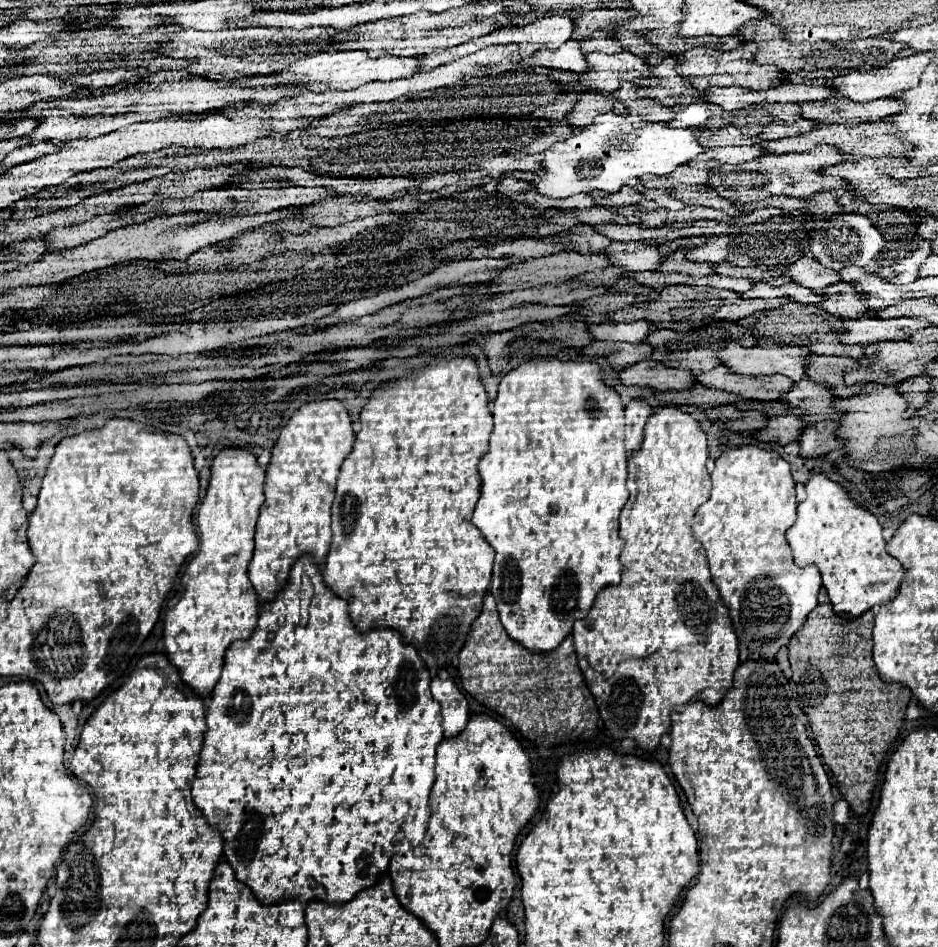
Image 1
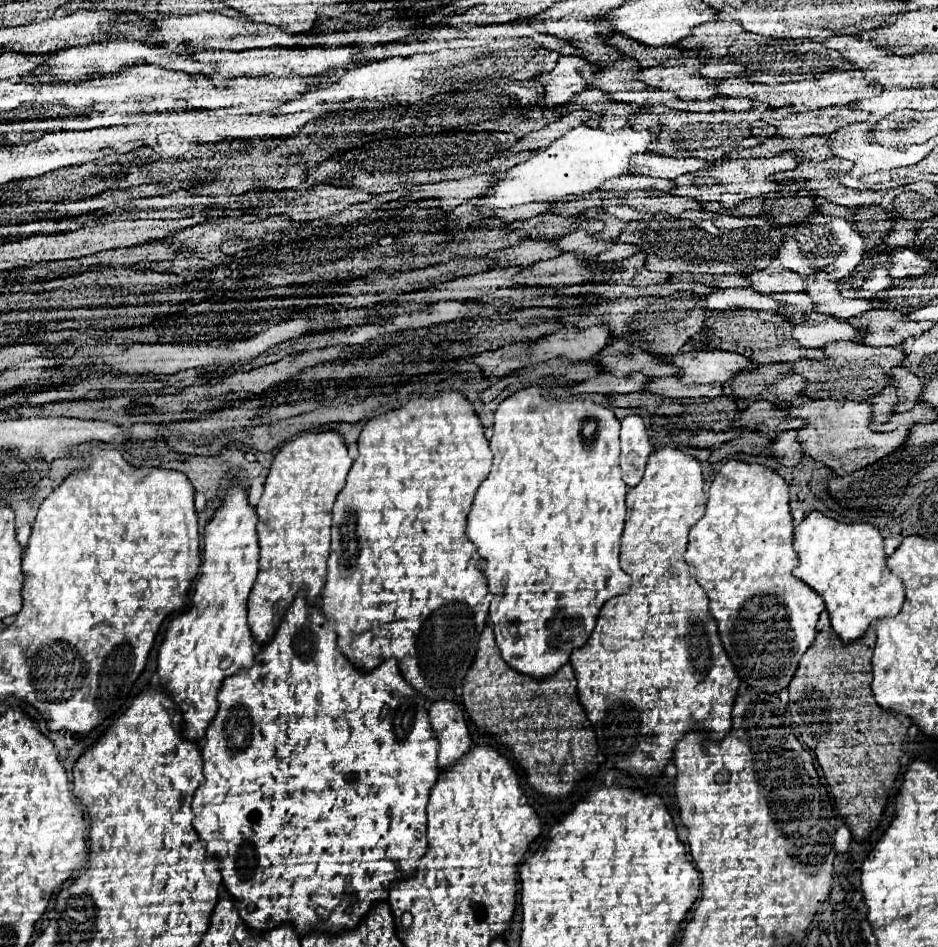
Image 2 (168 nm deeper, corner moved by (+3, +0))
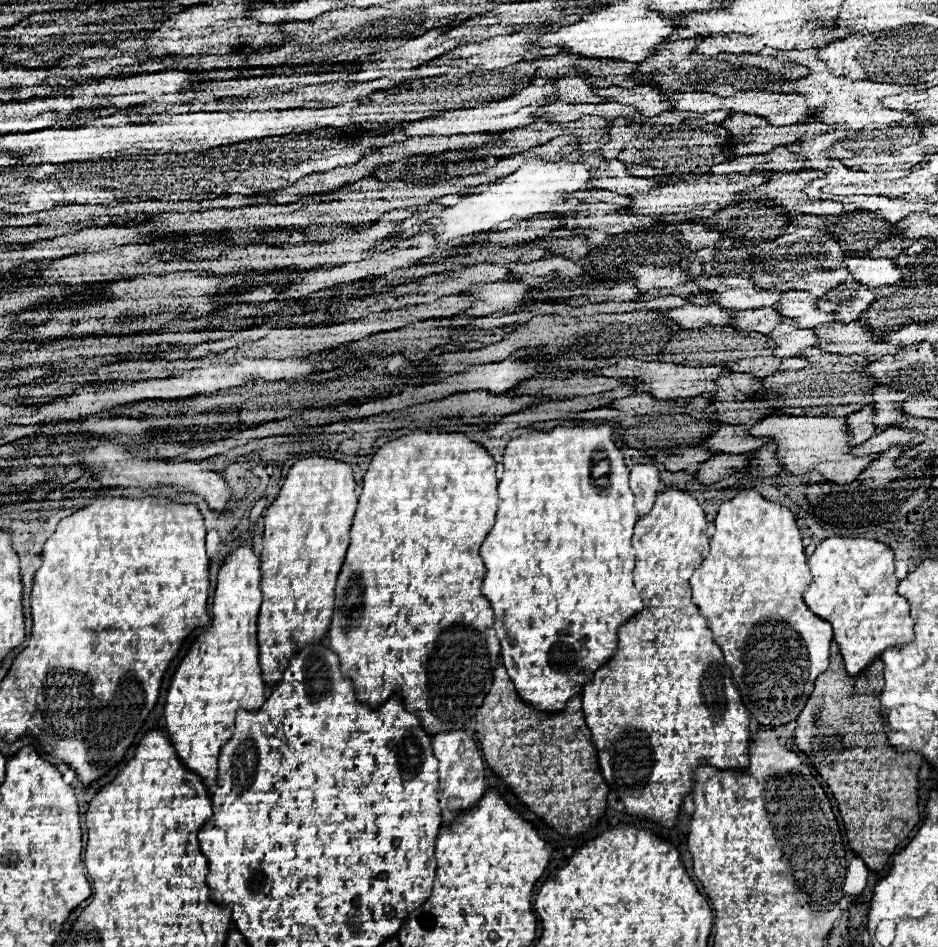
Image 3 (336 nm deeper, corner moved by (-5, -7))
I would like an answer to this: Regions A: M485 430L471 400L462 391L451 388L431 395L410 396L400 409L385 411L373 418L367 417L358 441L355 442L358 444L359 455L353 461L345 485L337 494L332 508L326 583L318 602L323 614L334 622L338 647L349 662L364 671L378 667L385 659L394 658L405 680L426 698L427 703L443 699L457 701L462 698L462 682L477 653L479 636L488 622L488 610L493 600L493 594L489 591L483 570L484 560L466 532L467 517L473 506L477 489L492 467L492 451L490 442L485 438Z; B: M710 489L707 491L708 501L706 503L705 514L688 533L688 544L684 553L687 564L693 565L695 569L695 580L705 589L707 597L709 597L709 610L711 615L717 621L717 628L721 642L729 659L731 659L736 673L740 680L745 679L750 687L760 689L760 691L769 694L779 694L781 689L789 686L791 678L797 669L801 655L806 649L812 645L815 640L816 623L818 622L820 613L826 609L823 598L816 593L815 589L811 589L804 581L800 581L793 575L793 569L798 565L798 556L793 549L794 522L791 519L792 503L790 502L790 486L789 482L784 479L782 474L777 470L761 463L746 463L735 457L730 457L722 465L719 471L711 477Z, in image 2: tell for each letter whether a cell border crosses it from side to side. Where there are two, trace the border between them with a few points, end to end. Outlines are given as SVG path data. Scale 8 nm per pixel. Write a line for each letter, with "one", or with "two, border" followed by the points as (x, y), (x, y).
A: one
B: one

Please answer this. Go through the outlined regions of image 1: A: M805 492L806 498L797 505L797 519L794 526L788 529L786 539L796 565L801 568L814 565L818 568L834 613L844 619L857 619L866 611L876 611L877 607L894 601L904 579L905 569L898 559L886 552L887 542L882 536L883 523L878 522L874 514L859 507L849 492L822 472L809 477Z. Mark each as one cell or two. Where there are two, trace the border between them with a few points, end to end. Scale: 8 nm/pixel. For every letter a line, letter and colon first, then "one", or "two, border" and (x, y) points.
A: one

